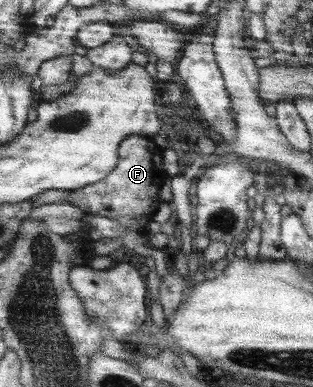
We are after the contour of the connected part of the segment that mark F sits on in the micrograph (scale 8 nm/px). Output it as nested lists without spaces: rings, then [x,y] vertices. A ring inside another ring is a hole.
[[[136,134],[127,136],[127,137],[123,140],[123,142],[119,144],[119,148],[118,148],[118,163],[116,164],[116,167],[111,171],[112,174],[109,173],[107,176],[105,176],[104,179],[100,179],[99,182],[89,184],[89,185],[87,185],[86,187],[82,187],[82,188],[76,189],[75,191],[68,191],[67,198],[66,198],[66,199],[60,200],[60,202],[67,202],[68,204],[71,204],[72,206],[76,206],[76,208],[78,208],[78,210],[81,210],[84,214],[96,215],[96,216],[101,216],[101,217],[104,217],[104,218],[109,218],[110,220],[115,220],[118,224],[120,224],[120,226],[123,226],[123,228],[125,228],[125,231],[124,231],[120,236],[117,236],[117,237],[114,238],[114,239],[102,239],[102,240],[98,240],[98,242],[94,241],[94,242],[92,243],[92,254],[93,254],[93,257],[96,257],[96,256],[97,256],[97,257],[100,257],[100,256],[101,256],[101,257],[102,257],[102,256],[107,257],[107,255],[108,255],[109,253],[111,253],[111,252],[114,251],[114,250],[118,250],[119,248],[120,248],[120,249],[124,249],[125,251],[133,251],[134,254],[137,254],[138,256],[143,256],[143,257],[145,257],[145,258],[146,258],[146,257],[152,258],[152,260],[154,261],[154,268],[156,269],[156,276],[157,276],[160,280],[162,280],[162,277],[164,277],[164,275],[166,275],[166,272],[167,272],[167,270],[168,270],[168,262],[166,262],[166,258],[168,257],[168,255],[169,255],[171,252],[170,252],[170,250],[163,250],[163,249],[160,250],[160,249],[149,248],[149,247],[144,243],[144,236],[147,235],[147,231],[148,231],[148,229],[147,229],[147,227],[146,227],[147,222],[150,221],[150,220],[152,220],[152,215],[153,215],[154,211],[156,210],[156,208],[159,206],[159,203],[160,203],[160,200],[157,198],[157,196],[158,196],[158,189],[161,187],[161,184],[168,178],[168,176],[166,175],[166,173],[164,173],[164,170],[162,169],[162,164],[161,164],[161,153],[162,153],[162,152],[163,152],[162,148],[160,148],[153,140],[152,140],[152,142],[150,142],[150,140],[148,140],[148,138],[146,138],[146,137],[140,138],[140,135],[136,135]],[[136,216],[142,216],[142,218],[144,218],[144,220],[146,220],[146,225],[143,225],[143,226],[137,225],[137,224],[135,223],[135,221],[134,221],[134,218],[136,218]]]

